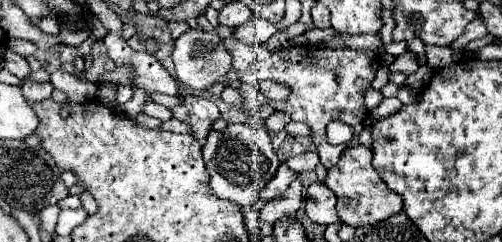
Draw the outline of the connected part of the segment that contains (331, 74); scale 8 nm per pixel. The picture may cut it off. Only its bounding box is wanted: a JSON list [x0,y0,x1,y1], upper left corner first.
[226,38,378,168]

